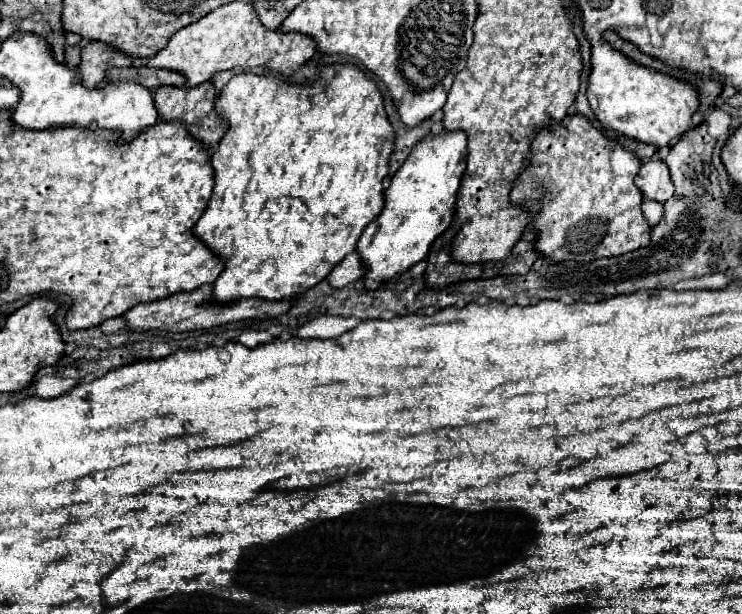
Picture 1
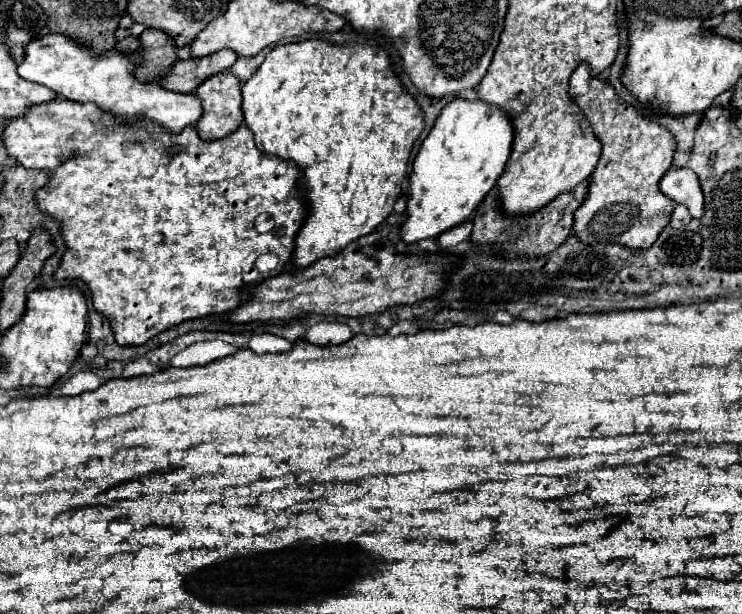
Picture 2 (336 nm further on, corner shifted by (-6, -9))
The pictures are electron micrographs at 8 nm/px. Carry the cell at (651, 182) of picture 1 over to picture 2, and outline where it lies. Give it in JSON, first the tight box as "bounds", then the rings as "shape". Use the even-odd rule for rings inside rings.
{"bounds":[660,169,704,219],"shape":[[[670,169],[662,181],[660,191],[670,197],[674,203],[682,203],[688,207],[690,215],[700,219],[704,213],[704,197],[696,175],[690,169]]]}

